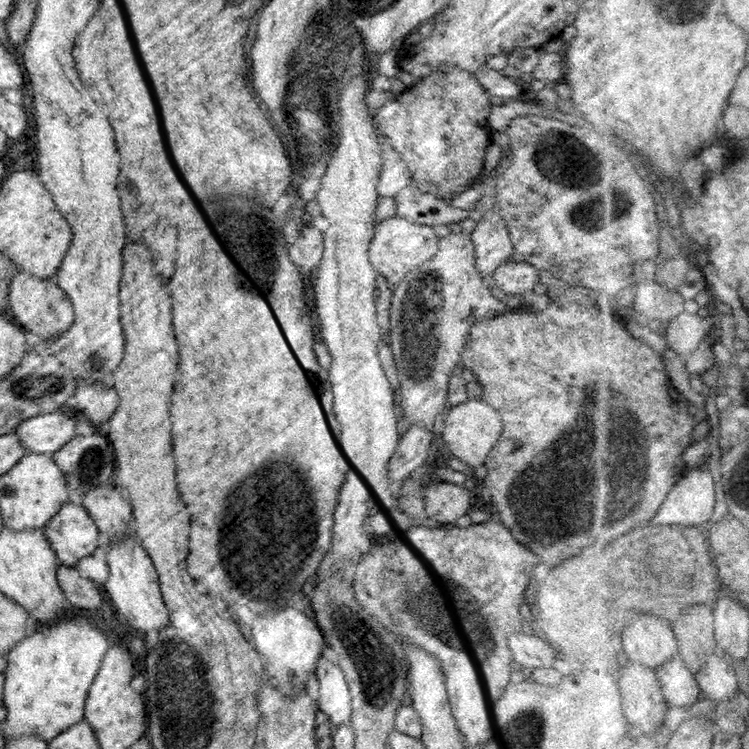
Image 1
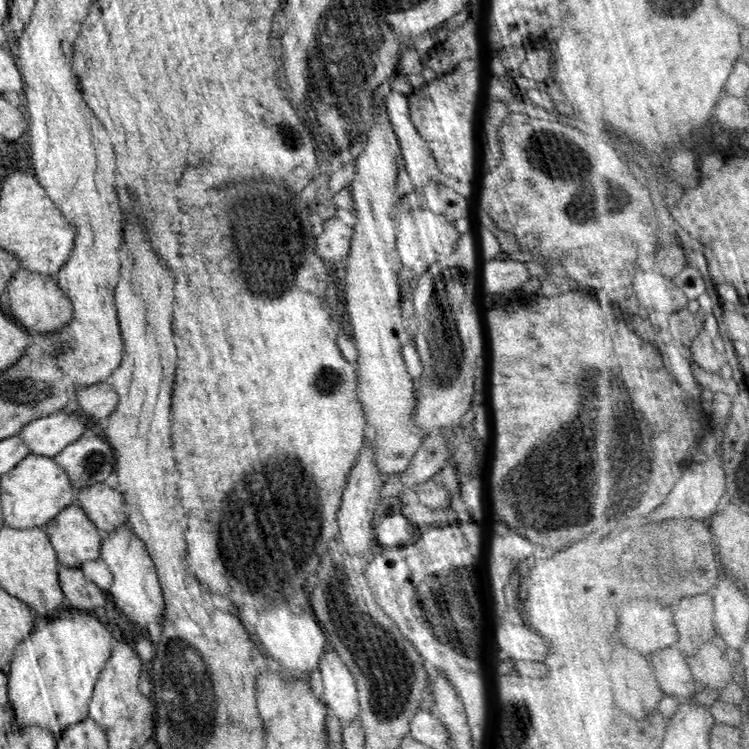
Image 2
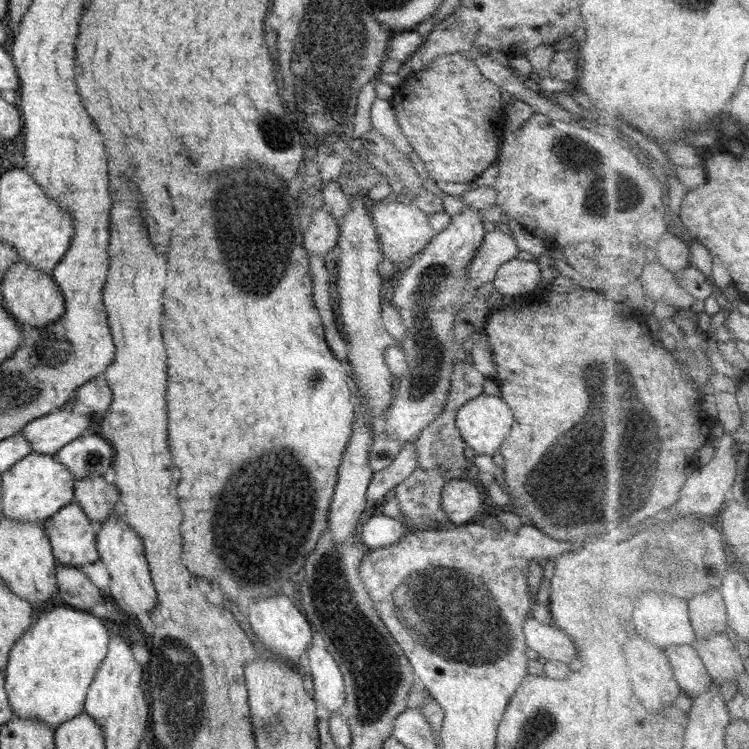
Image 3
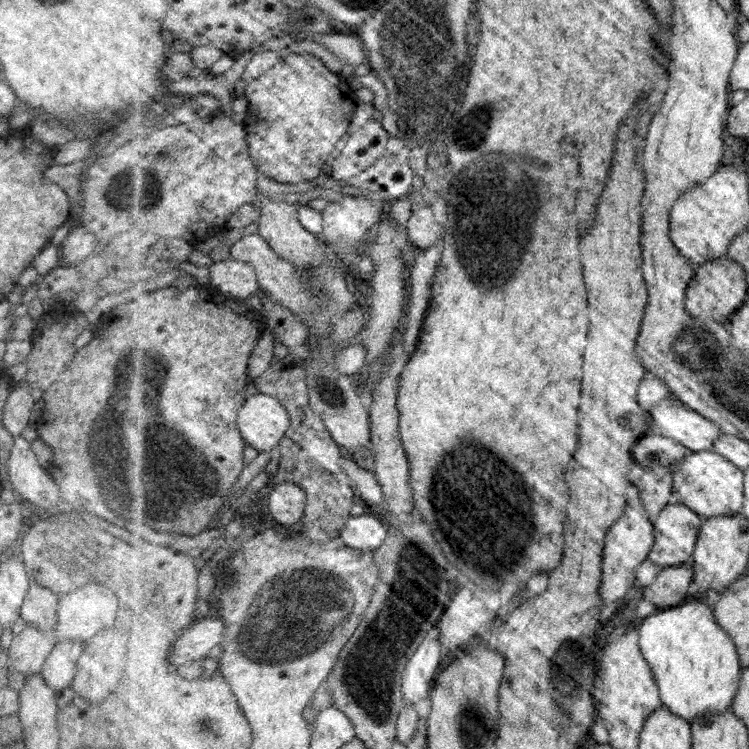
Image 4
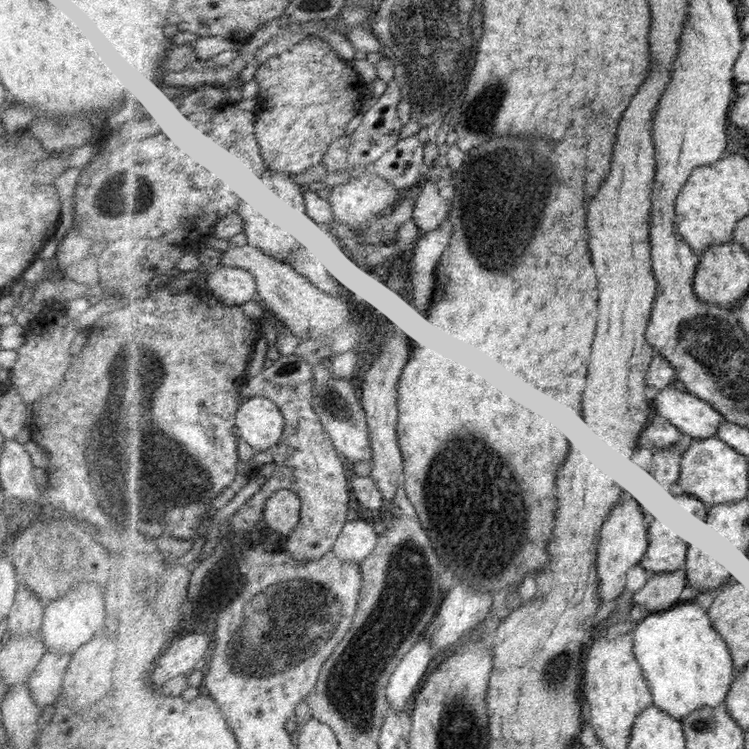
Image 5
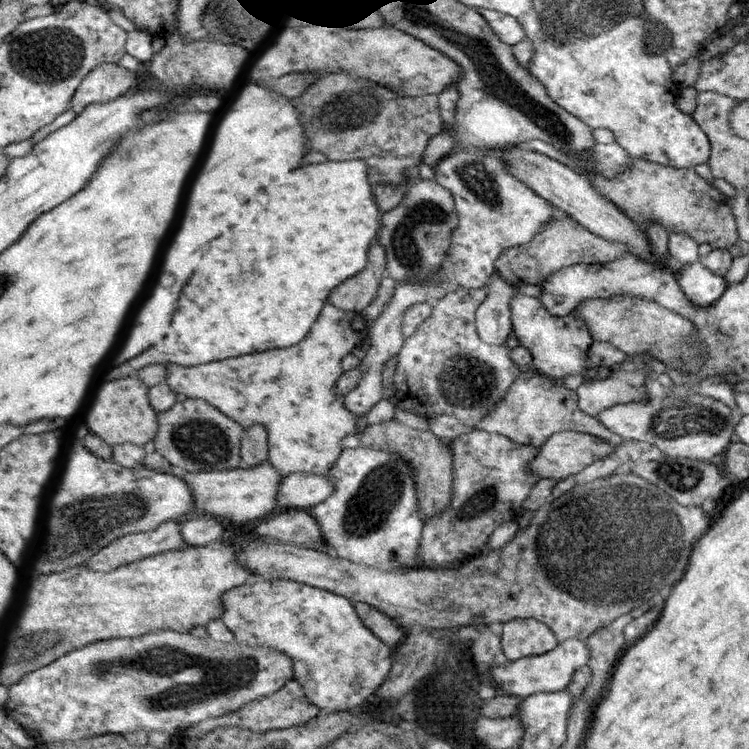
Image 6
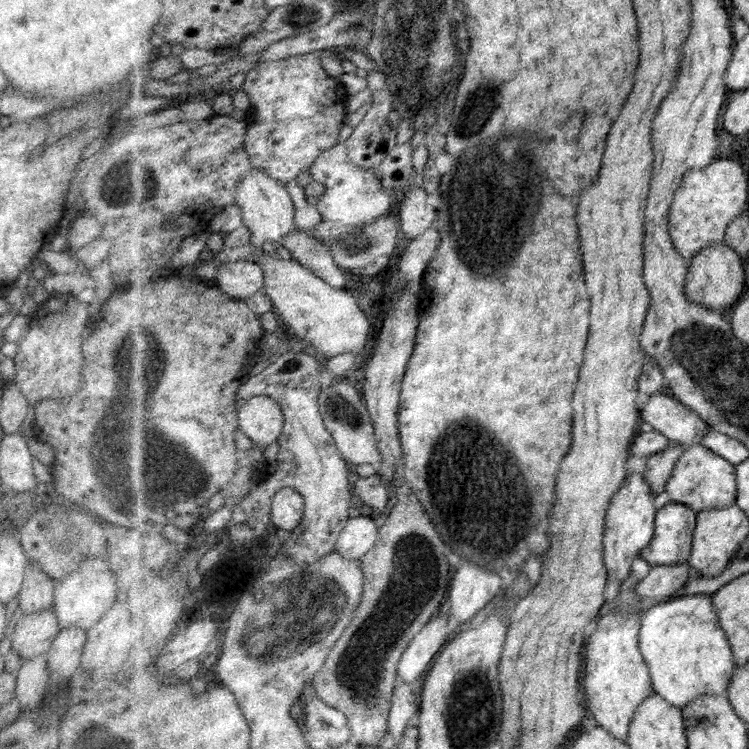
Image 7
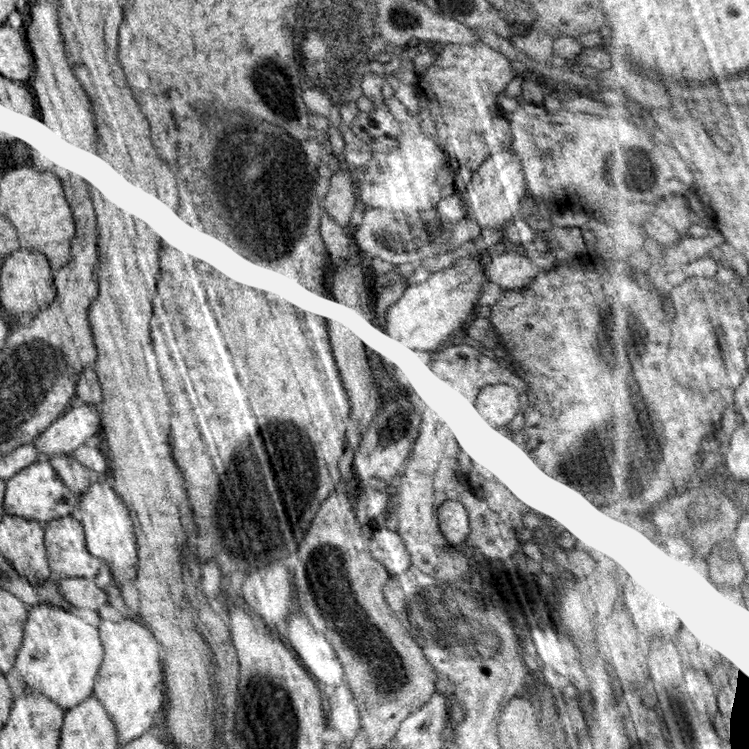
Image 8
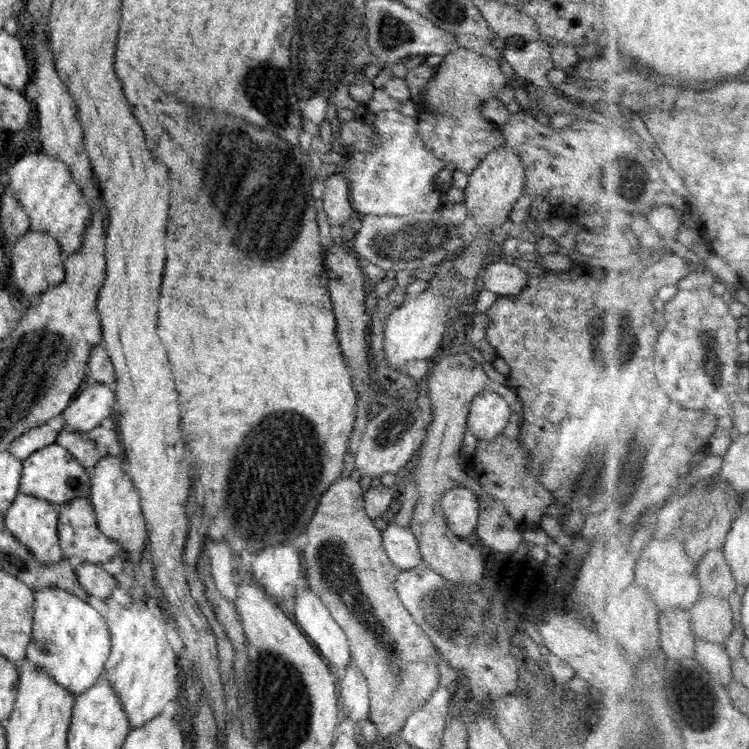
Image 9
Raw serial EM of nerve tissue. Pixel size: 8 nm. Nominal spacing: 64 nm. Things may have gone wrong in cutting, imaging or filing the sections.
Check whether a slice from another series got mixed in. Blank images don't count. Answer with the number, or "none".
6

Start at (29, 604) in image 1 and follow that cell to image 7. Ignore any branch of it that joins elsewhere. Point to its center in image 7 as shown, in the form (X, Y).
(717, 534)

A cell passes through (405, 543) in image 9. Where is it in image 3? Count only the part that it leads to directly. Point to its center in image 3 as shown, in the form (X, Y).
(379, 532)

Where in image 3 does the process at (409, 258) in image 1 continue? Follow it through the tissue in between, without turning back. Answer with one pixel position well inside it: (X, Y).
(404, 231)

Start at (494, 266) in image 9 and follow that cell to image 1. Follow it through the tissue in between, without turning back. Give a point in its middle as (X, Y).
(519, 276)

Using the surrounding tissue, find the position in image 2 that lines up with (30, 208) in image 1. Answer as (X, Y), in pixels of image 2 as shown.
(28, 212)

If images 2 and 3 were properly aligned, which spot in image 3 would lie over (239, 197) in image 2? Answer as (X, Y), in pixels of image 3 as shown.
(226, 197)

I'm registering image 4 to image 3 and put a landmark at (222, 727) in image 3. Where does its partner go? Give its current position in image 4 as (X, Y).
(526, 727)

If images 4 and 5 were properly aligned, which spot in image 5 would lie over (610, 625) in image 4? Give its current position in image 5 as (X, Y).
(603, 633)

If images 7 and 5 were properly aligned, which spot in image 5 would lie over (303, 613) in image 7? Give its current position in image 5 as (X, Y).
(293, 625)

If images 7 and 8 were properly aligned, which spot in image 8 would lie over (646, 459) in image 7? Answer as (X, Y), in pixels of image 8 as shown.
(90, 476)

